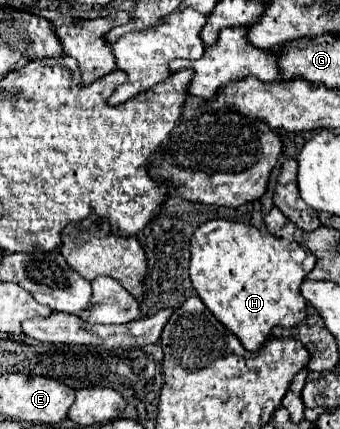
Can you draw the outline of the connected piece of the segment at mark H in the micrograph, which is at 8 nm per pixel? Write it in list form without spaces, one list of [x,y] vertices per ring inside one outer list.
[[[222,218],[208,220],[202,224],[190,240],[190,282],[196,290],[196,294],[202,298],[202,302],[210,308],[210,312],[228,328],[232,330],[242,346],[250,352],[256,352],[266,342],[270,330],[274,326],[298,326],[300,322],[306,322],[306,300],[302,298],[300,286],[306,280],[306,276],[314,270],[316,258],[308,250],[304,250],[296,242],[286,242],[282,238],[276,238],[274,234],[262,232],[254,226],[242,224],[242,222],[230,222]]]

